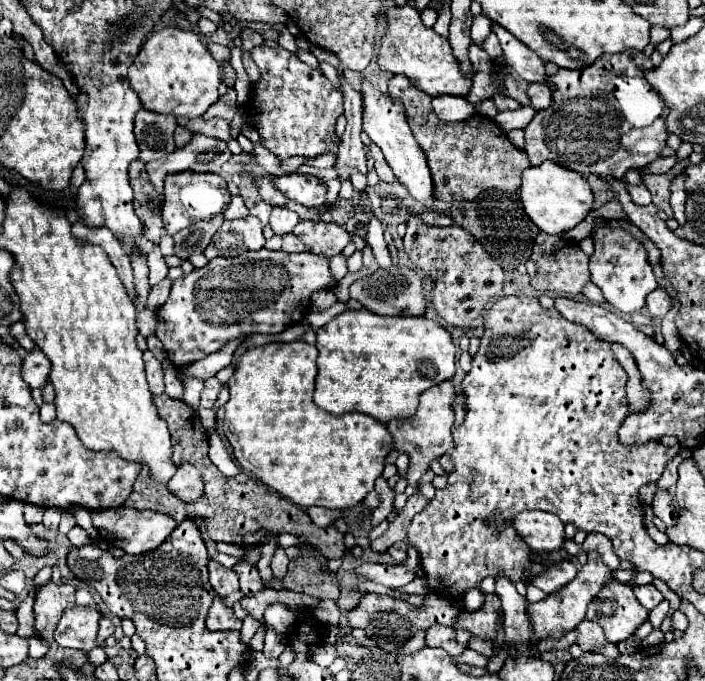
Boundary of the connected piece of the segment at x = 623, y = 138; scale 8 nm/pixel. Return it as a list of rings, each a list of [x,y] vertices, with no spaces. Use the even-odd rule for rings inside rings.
[[[624,51],[618,55],[604,53],[596,59],[594,65],[580,71],[560,69],[556,75],[548,77],[552,85],[552,105],[548,109],[536,111],[534,119],[524,129],[524,151],[528,153],[530,163],[540,165],[550,159],[584,175],[594,173],[622,179],[628,169],[640,169],[646,163],[658,159],[668,139],[668,127],[664,123],[668,109],[664,109],[664,113],[652,125],[636,129],[624,121],[618,109],[618,101],[612,93],[612,75],[624,73],[630,65],[632,69],[642,69],[642,73],[652,69],[652,63],[644,53]],[[606,165],[614,167],[614,171],[604,171]]]

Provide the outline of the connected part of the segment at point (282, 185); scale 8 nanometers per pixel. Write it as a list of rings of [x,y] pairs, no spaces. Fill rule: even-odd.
[[[290,173],[284,177],[274,177],[274,187],[280,189],[288,199],[306,205],[306,207],[318,207],[326,201],[326,183],[320,181],[314,175],[302,175],[302,173]]]

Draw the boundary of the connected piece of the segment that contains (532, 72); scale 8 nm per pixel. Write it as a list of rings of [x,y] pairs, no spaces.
[[[492,27],[492,31],[498,35],[498,41],[502,45],[504,57],[508,61],[508,65],[528,83],[532,81],[540,81],[546,79],[546,69],[544,69],[544,61],[538,59],[538,55],[528,49],[524,43],[520,43],[512,33],[504,31],[504,27]]]

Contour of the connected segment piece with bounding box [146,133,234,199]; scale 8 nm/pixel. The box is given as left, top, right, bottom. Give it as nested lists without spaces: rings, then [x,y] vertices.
[[[194,133],[186,147],[176,149],[170,155],[164,155],[164,159],[146,163],[146,171],[148,171],[148,177],[154,185],[154,189],[158,191],[158,195],[162,199],[162,183],[168,173],[178,173],[178,171],[216,173],[232,157],[234,155],[230,153],[226,141]]]

